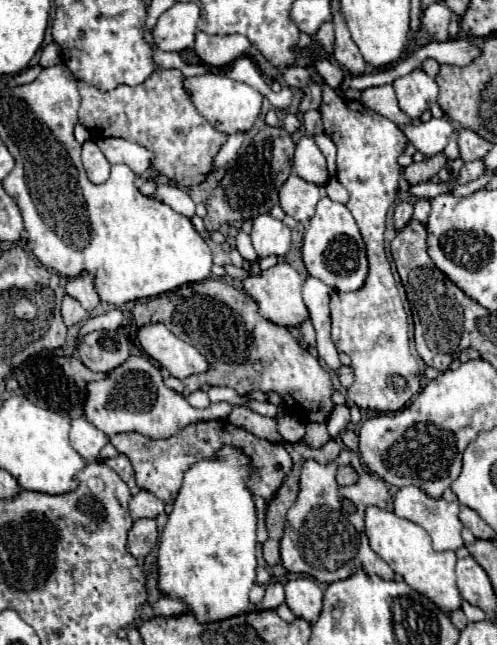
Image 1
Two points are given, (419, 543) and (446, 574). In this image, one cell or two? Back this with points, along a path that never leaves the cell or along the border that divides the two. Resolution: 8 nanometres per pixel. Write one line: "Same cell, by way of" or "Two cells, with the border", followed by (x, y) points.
Same cell, by way of (428, 562)

